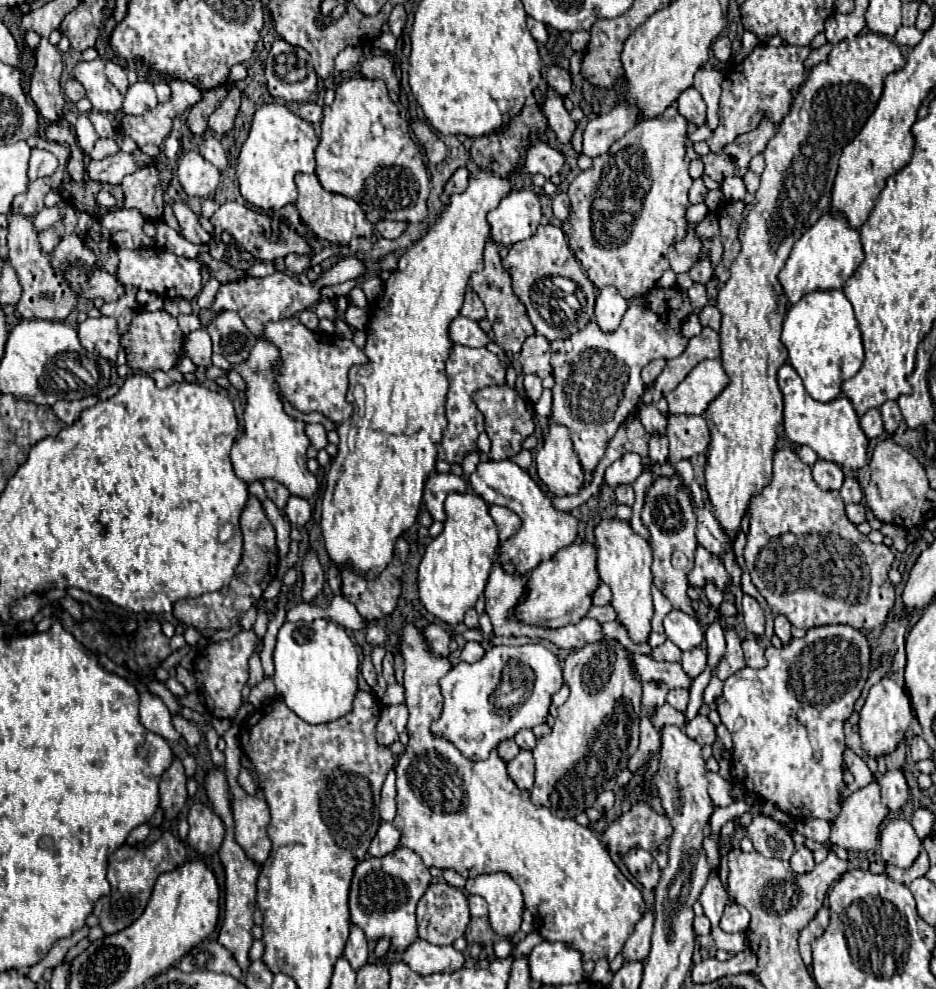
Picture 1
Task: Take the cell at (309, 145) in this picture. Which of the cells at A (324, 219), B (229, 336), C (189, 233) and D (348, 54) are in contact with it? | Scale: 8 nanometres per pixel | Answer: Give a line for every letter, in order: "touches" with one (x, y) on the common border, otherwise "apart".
A: touches (295, 182)
B: apart
C: apart
D: apart

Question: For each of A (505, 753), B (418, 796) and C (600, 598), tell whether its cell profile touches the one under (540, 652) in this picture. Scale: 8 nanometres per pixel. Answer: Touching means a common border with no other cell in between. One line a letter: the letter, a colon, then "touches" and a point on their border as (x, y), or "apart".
A: touches (504, 740)
B: touches (446, 739)
C: apart

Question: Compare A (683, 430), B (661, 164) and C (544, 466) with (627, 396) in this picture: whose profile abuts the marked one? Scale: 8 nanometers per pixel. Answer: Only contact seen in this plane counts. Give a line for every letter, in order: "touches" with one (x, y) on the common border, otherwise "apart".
A: apart
B: touches (649, 290)
C: touches (572, 443)

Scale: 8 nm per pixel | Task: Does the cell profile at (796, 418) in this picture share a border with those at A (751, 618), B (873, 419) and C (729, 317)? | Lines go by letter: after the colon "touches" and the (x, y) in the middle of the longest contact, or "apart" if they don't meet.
A: apart
B: touches (862, 429)
C: touches (781, 393)

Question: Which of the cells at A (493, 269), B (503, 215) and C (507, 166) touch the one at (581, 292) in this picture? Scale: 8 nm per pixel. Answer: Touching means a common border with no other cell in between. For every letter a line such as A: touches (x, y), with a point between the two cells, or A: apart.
A: touches (517, 296)
B: touches (525, 238)
C: apart

